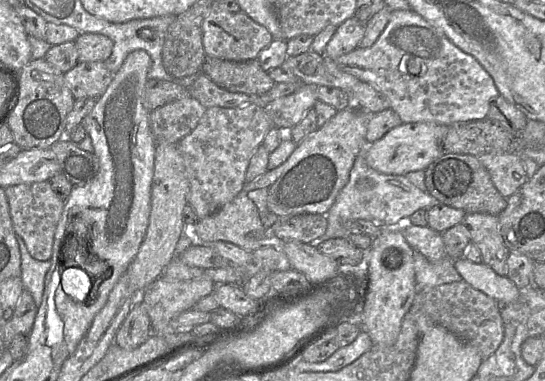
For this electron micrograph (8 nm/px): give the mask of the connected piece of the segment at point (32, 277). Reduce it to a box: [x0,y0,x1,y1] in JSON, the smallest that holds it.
[16,234,51,306]

